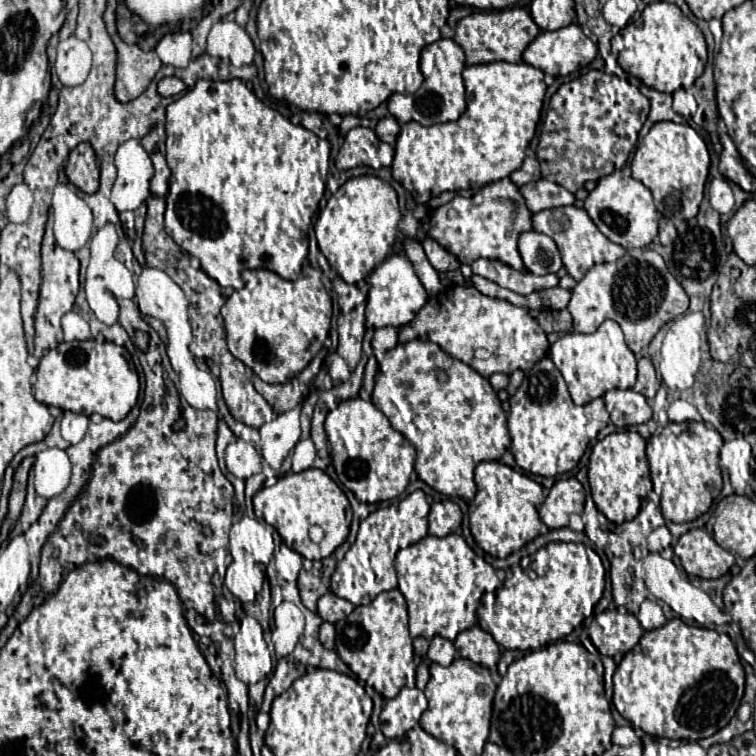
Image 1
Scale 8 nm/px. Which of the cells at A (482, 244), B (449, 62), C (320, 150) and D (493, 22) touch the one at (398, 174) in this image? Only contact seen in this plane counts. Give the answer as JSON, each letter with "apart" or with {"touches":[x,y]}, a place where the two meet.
{"A":{"touches":[495,181]},"B":{"touches":[446,121]},"C":"apart","D":{"touches":[493,61]}}

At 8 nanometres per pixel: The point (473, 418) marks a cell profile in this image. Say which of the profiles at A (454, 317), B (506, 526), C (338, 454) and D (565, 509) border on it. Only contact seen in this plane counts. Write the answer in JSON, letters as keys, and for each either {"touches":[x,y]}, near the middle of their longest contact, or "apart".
{"A":{"touches":[447,355]},"B":{"touches":[474,473]},"C":{"touches":[397,431]},"D":"apart"}

